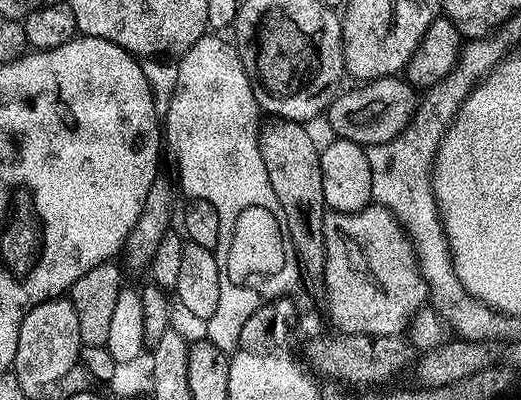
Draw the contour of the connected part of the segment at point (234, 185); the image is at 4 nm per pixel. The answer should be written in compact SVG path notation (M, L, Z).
M223 36L200 37L186 53L180 54L178 61L181 62L175 65L177 92L171 95L170 109L163 116L163 129L167 134L168 148L170 145L177 152L177 171L181 175L180 192L185 192L189 199L216 199L217 214L221 222L215 252L218 260L223 261L228 246L228 220L236 217L238 209L266 205L277 210L281 204L275 191L267 187L267 167L263 167L263 155L257 142L257 135L263 124L263 110L255 99L236 44L232 40L224 41L221 37Z

